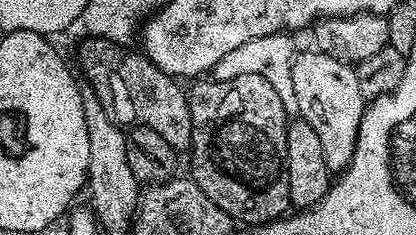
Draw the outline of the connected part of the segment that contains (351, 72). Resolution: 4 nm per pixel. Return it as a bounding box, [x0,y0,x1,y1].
[292,52,366,172]

